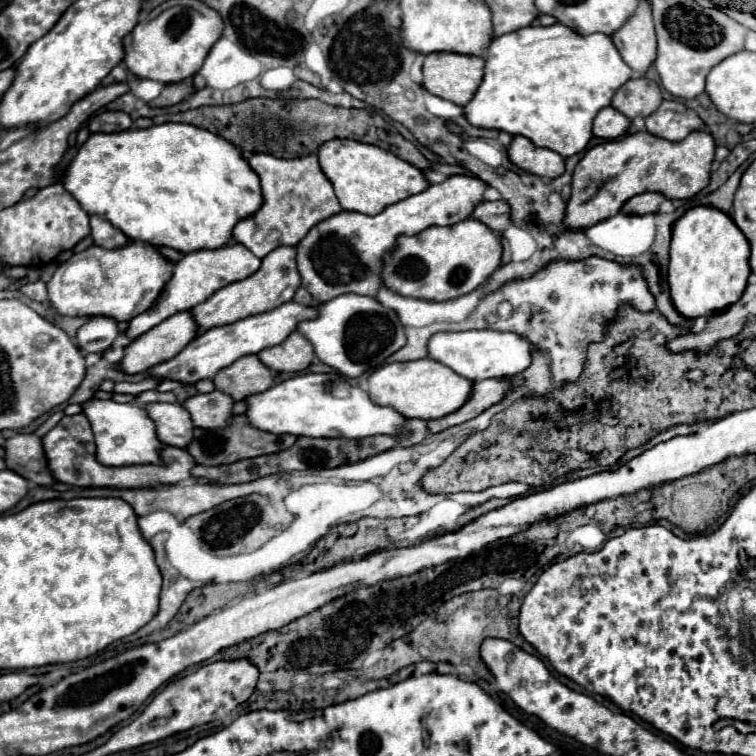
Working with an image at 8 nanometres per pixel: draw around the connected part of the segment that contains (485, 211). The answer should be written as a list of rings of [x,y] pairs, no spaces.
[[[484,201],[474,209],[472,217],[482,221],[484,225],[488,225],[494,231],[504,231],[512,225],[510,205],[506,201]]]

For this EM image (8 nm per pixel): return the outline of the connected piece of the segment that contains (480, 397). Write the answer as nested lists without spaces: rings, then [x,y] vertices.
[[[484,379],[484,381],[476,381],[472,387],[472,397],[470,401],[460,407],[458,411],[442,417],[442,419],[434,419],[428,421],[428,429],[430,433],[438,433],[444,431],[452,425],[460,425],[464,421],[474,419],[476,415],[480,415],[482,411],[486,411],[488,407],[500,403],[504,399],[506,393],[510,393],[512,383],[508,379]]]

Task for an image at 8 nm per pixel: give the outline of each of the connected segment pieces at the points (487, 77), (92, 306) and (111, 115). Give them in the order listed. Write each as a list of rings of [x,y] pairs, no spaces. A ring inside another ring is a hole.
[[[560,23],[550,27],[524,27],[496,37],[488,47],[484,79],[478,87],[478,95],[464,105],[464,117],[478,129],[498,129],[510,135],[524,135],[536,147],[546,147],[562,157],[572,157],[584,151],[592,139],[594,115],[612,103],[614,93],[632,75],[634,71],[622,61],[612,39],[604,33],[582,37]]]
[[[130,241],[130,245],[126,247],[116,247],[116,249],[104,249],[104,247],[96,247],[92,245],[90,249],[76,253],[70,261],[62,263],[56,273],[52,275],[52,279],[48,281],[48,301],[50,305],[62,313],[62,315],[70,315],[70,317],[112,317],[116,321],[130,321],[132,317],[140,315],[142,311],[148,311],[154,301],[158,299],[162,287],[170,281],[170,275],[174,273],[174,263],[168,261],[158,247],[150,245],[150,243],[140,243],[140,241]],[[94,255],[100,259],[102,269],[106,273],[106,283],[100,289],[84,289],[84,287],[72,287],[72,285],[64,285],[62,283],[62,273],[64,269],[82,257]]]
[[[102,111],[88,121],[90,133],[116,133],[132,127],[132,119],[122,111]]]

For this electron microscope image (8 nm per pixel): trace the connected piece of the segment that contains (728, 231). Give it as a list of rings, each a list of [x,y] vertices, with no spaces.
[[[712,207],[688,209],[672,229],[668,284],[676,311],[686,319],[706,317],[736,303],[750,275],[750,245],[730,215]]]

